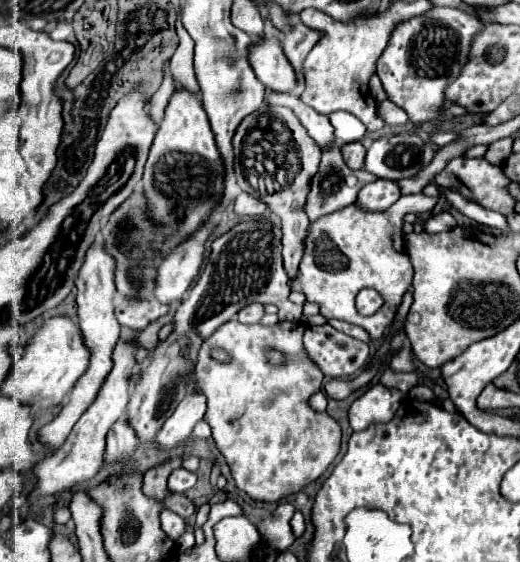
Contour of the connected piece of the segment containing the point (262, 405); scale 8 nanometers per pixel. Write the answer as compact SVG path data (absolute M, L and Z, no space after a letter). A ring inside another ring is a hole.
M229 320L217 332L213 332L199 350L195 374L203 394L207 396L207 412L203 420L211 426L211 436L219 452L225 456L225 462L229 464L237 488L245 490L257 502L279 502L286 496L299 492L329 468L329 464L335 460L341 448L339 424L327 412L315 412L307 404L307 398L321 390L323 374L311 360L305 358L301 350L303 330L305 326L296 321L279 321L275 326L263 326L263 324L247 326L237 320ZM211 348L227 350L231 362L221 364L213 360ZM268 349L277 349L283 354L289 354L291 360L283 366L271 366L265 358L265 350ZM249 478L265 478L265 480L249 484L247 482Z

